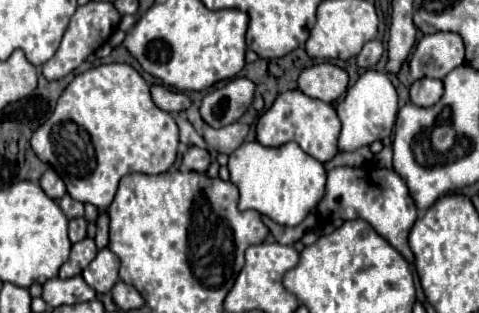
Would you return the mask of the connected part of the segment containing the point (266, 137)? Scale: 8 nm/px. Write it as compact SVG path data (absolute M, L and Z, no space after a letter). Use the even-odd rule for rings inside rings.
M286 91L278 95L270 111L266 111L258 119L258 127L256 127L256 139L260 145L280 147L284 143L294 141L302 147L304 153L318 159L320 163L328 163L338 153L338 145L336 145L338 133L340 133L340 121L334 107L324 101L312 99L302 91Z

